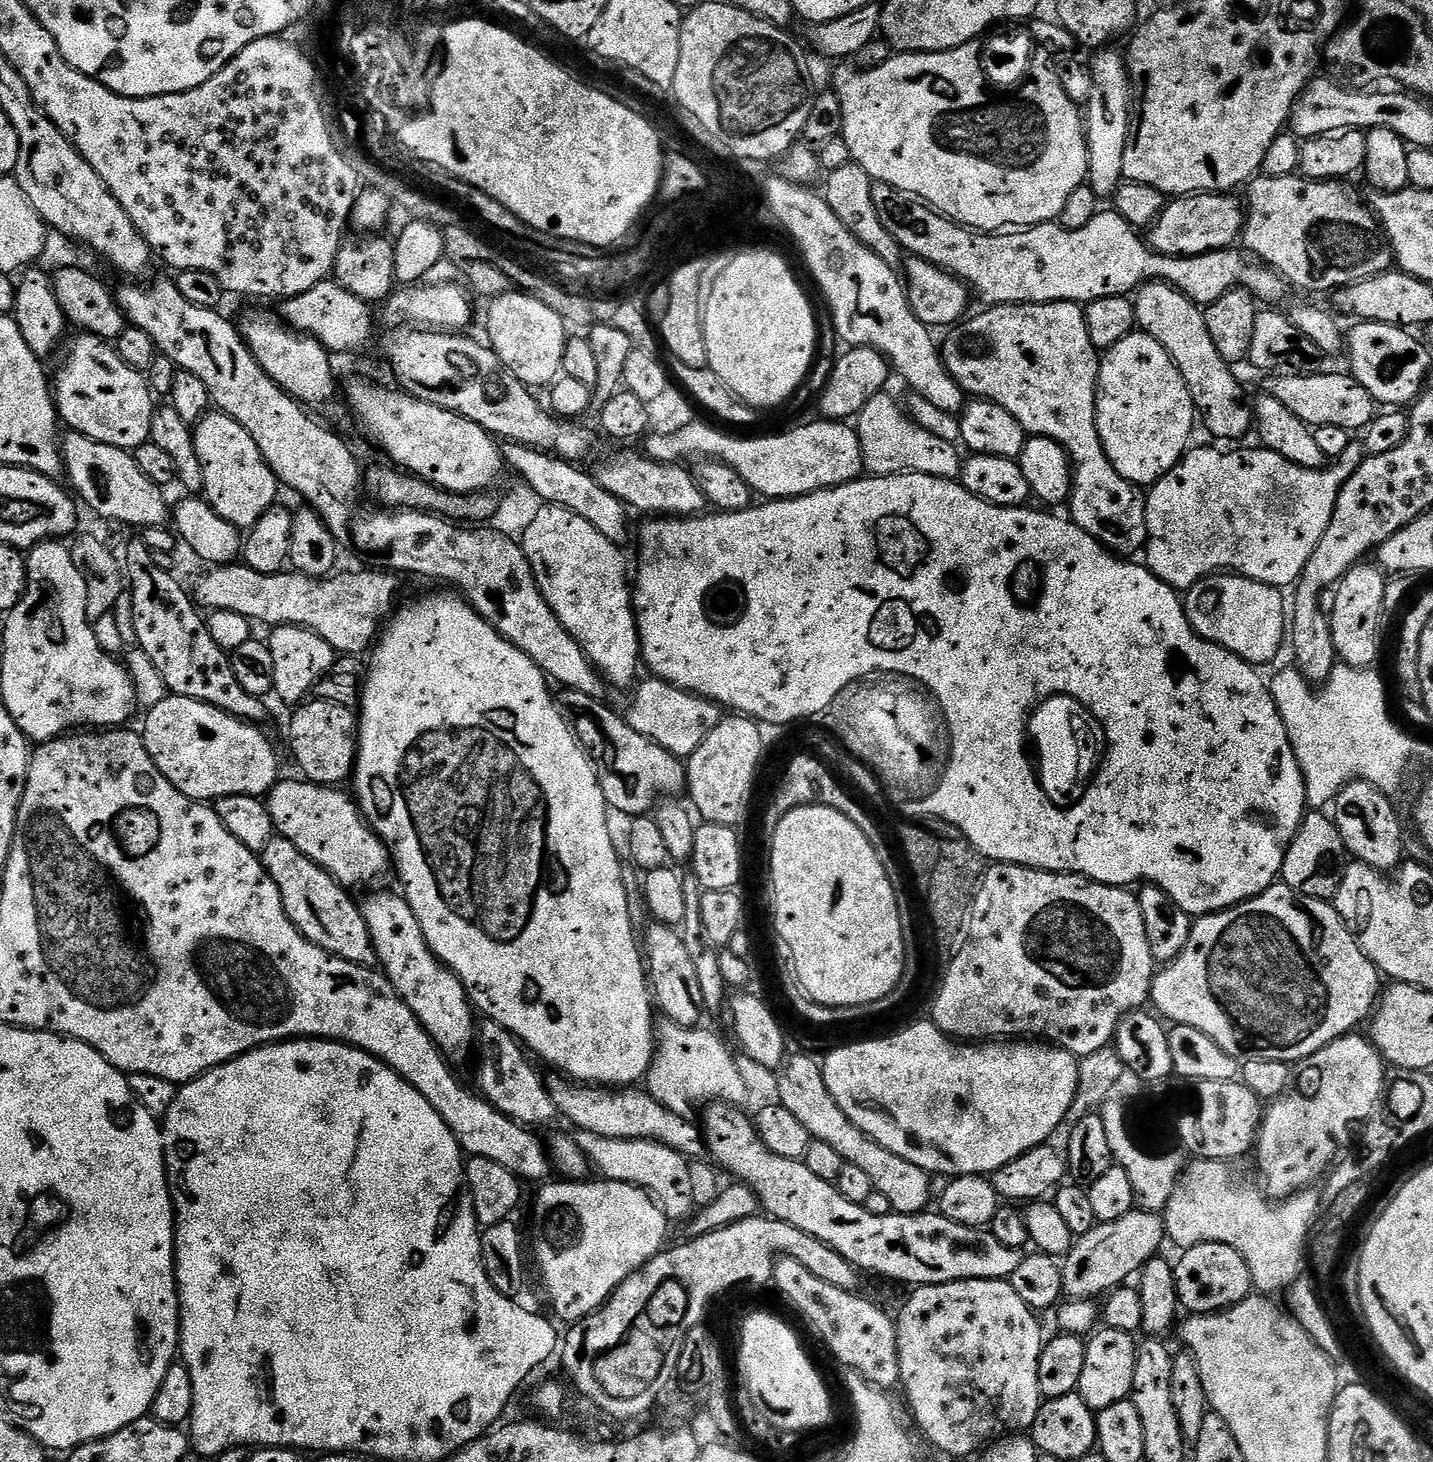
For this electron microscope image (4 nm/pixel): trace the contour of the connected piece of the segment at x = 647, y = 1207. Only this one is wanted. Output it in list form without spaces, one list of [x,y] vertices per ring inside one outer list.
[[[585,1178],[579,1182],[560,1182],[564,1184],[552,1184],[548,1182],[543,1185],[544,1188],[536,1196],[536,1201],[532,1204],[532,1240],[530,1236],[530,1260],[536,1263],[536,1268],[540,1271],[540,1280],[544,1283],[544,1292],[548,1295],[548,1300],[552,1303],[552,1308],[556,1311],[555,1319],[568,1320],[567,1322],[575,1322],[584,1320],[591,1312],[599,1310],[606,1301],[612,1297],[613,1290],[618,1287],[626,1278],[630,1278],[630,1274],[634,1274],[644,1265],[655,1260],[666,1247],[664,1239],[668,1236],[668,1227],[670,1221],[661,1208],[658,1207],[656,1201],[652,1199],[648,1193],[644,1192],[638,1186],[627,1184],[626,1182],[614,1182],[613,1180],[605,1180],[603,1178]]]

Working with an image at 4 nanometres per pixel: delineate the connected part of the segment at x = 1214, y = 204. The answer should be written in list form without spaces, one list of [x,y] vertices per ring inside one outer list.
[[[1201,192],[1169,199],[1150,228],[1152,251],[1163,256],[1201,256],[1231,249],[1235,245],[1232,243],[1241,239],[1246,215],[1245,205],[1234,197],[1223,192]]]

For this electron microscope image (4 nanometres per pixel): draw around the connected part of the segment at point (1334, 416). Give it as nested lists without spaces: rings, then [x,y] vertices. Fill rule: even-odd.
[[[1317,370],[1311,374],[1276,374],[1265,379],[1268,381],[1265,382],[1263,391],[1278,398],[1278,402],[1282,402],[1286,410],[1290,410],[1302,423],[1313,429],[1342,426],[1350,434],[1367,429],[1378,415],[1378,405],[1370,390],[1366,390],[1366,386],[1359,384],[1350,374],[1344,373],[1343,376],[1340,372],[1324,371]]]

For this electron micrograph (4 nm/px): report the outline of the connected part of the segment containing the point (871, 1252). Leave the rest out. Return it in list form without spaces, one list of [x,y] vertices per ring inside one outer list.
[[[709,1103],[703,1112],[702,1131],[704,1143],[708,1145],[708,1156],[739,1183],[750,1186],[750,1190],[754,1190],[760,1200],[761,1209],[771,1219],[790,1222],[790,1226],[798,1226],[798,1230],[814,1234],[818,1242],[826,1242],[826,1246],[838,1250],[838,1254],[842,1254],[842,1258],[846,1258],[846,1262],[853,1264],[861,1273],[877,1272],[888,1280],[897,1280],[900,1284],[912,1284],[911,1286],[945,1284],[959,1280],[1008,1280],[1018,1267],[1018,1262],[1022,1262],[1025,1253],[1019,1248],[1002,1246],[1002,1242],[994,1238],[991,1230],[962,1226],[962,1222],[950,1222],[950,1218],[940,1215],[936,1210],[916,1212],[913,1216],[901,1212],[870,1214],[870,1210],[866,1210],[862,1204],[850,1202],[850,1198],[842,1198],[833,1181],[816,1177],[803,1160],[778,1158],[778,1154],[766,1150],[766,1146],[758,1138],[755,1123],[749,1117],[747,1120],[740,1113],[742,1111],[739,1107]]]

